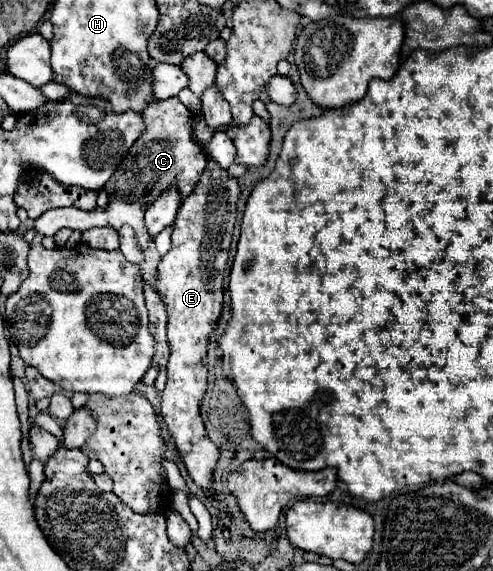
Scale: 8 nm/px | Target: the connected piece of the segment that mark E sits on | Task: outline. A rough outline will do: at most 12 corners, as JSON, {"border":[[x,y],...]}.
{"border":[[214,159],[182,199],[156,289],[162,417],[210,491],[200,399],[240,183]]}

